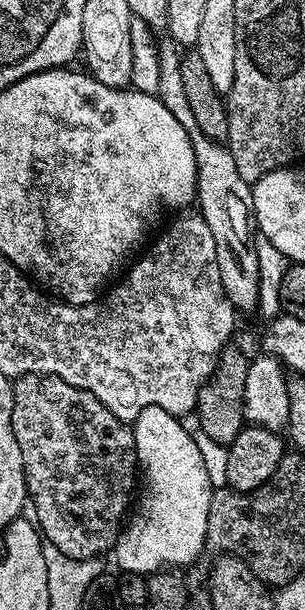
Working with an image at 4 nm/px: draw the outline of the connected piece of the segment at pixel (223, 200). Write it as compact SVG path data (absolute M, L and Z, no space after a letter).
M162 48L161 75L159 77L159 96L167 111L183 123L187 135L191 139L191 147L195 151L197 164L196 208L201 217L211 227L211 235L215 235L215 251L219 259L219 279L223 279L223 287L227 299L233 308L242 314L257 309L259 299L260 267L257 258L259 248L255 236L253 219L253 191L250 182L239 175L239 167L235 167L235 159L231 155L228 144L212 141L205 137L203 131L195 123L195 114L187 104L187 94L183 92L183 75L181 74L181 57L173 49Z

